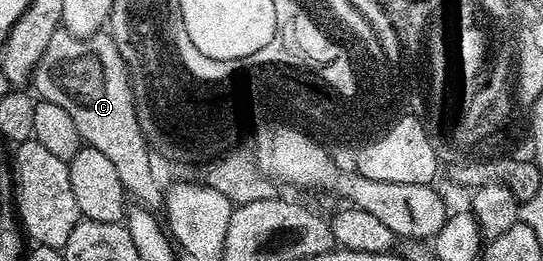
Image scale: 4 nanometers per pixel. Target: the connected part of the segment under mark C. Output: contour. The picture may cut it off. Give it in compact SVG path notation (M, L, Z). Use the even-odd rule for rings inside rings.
M64 27L58 29L55 35L51 35L51 43L47 43L47 51L43 51L43 59L39 59L35 67L31 89L38 98L56 103L57 106L63 107L63 111L67 111L67 115L71 115L75 127L79 127L82 142L90 149L103 151L103 155L111 159L115 172L119 174L119 183L123 183L126 194L132 200L133 197L137 200L134 202L154 211L162 208L163 185L157 182L157 177L153 174L155 161L151 156L151 146L137 131L134 120L133 85L129 69L125 65L119 47L108 32L92 33L89 37L76 37Z

